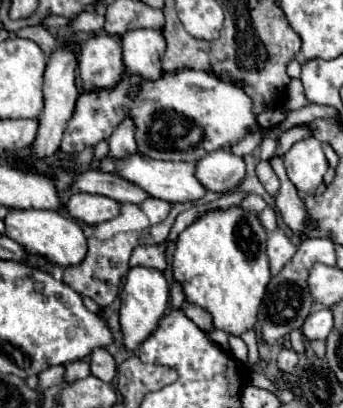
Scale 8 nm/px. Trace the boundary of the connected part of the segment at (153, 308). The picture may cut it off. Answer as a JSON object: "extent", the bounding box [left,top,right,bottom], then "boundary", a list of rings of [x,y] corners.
{"extent":[121,267,169,349],"boundary":[[[131,267],[121,291],[121,331],[127,349],[137,349],[157,327],[169,303],[169,283],[163,273],[151,267]]]}

